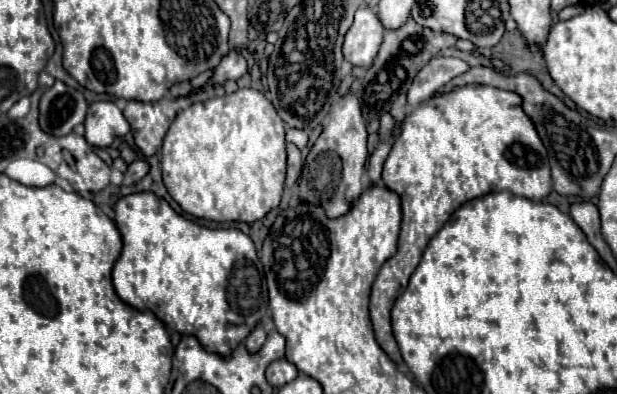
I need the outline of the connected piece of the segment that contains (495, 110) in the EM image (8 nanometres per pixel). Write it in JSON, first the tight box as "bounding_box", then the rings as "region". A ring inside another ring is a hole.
{"bounding_box":[369,84,553,368],"region":[[[481,84],[463,86],[455,92],[429,98],[423,106],[413,110],[403,122],[385,160],[383,182],[401,196],[403,222],[397,254],[381,266],[373,282],[369,310],[379,346],[403,368],[403,358],[391,332],[391,308],[405,290],[431,236],[439,232],[461,204],[489,194],[491,190],[511,190],[529,200],[543,200],[553,190],[553,184],[547,150],[535,126],[527,120],[521,98],[515,96],[515,92]]]}

